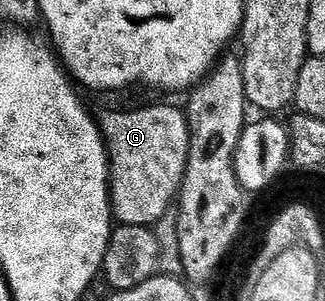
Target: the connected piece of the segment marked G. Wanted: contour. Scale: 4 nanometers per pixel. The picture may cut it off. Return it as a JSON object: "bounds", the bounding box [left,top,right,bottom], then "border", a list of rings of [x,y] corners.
{"bounds":[98,104,190,228],"border":[[[143,104],[140,110],[115,110],[104,118],[98,119],[99,129],[103,132],[103,140],[107,144],[107,157],[111,163],[111,208],[116,219],[119,218],[131,228],[151,228],[172,209],[175,202],[171,190],[177,194],[179,189],[175,182],[182,184],[179,170],[186,172],[187,150],[190,148],[190,126],[186,113],[178,105],[172,110],[152,110],[149,104]]]}

